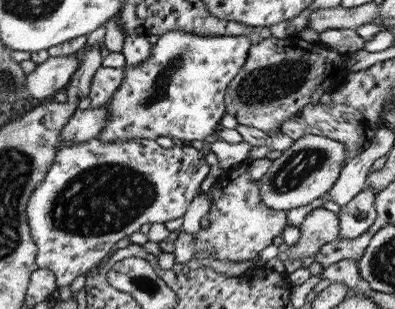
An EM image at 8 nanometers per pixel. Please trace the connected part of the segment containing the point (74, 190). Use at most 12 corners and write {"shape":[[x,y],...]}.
{"shape":[[61,142],[27,202],[58,287],[183,217],[207,149]]}

